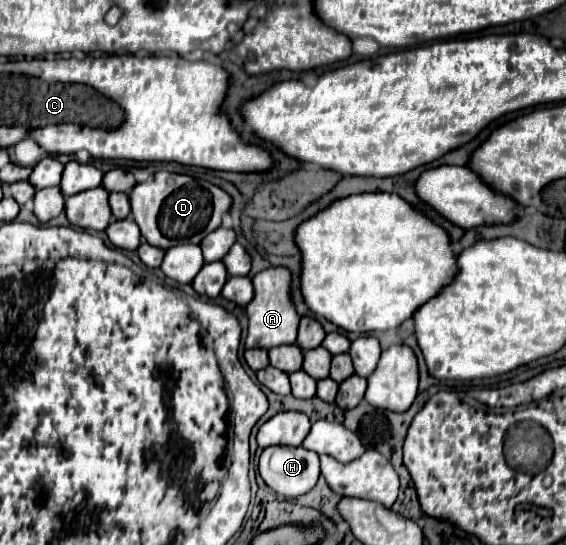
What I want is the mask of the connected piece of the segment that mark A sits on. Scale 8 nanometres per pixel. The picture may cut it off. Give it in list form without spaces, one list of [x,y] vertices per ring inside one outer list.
[[[272,266],[268,270],[258,272],[254,278],[254,300],[246,306],[248,314],[248,338],[246,348],[274,348],[282,344],[294,344],[298,336],[300,314],[292,302],[292,272],[284,266]]]

